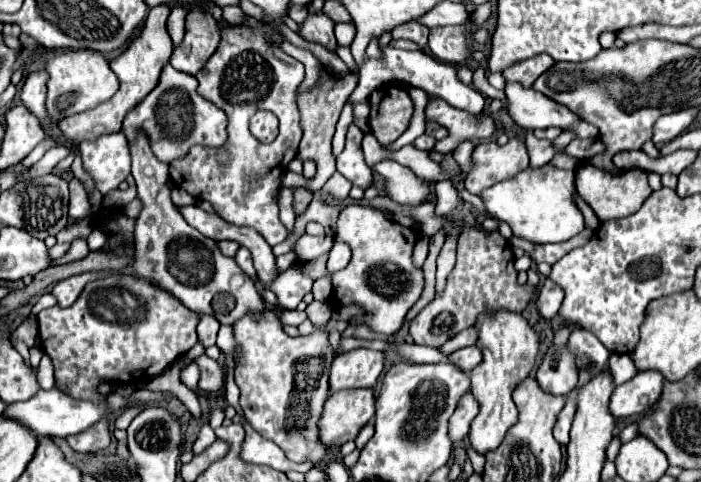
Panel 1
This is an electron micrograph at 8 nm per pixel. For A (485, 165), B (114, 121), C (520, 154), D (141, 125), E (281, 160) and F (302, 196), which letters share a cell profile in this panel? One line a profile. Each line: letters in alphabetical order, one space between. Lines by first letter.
A C
B
D
E
F

